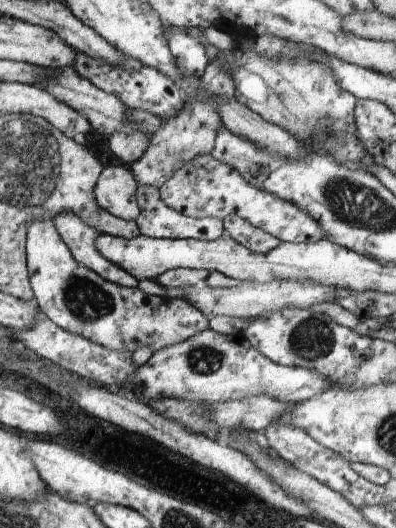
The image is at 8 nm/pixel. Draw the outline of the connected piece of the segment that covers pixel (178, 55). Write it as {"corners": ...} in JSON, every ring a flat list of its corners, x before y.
{"corners":[[167,26,167,40,182,75,201,78,208,67,206,47,188,30,177,26]]}

